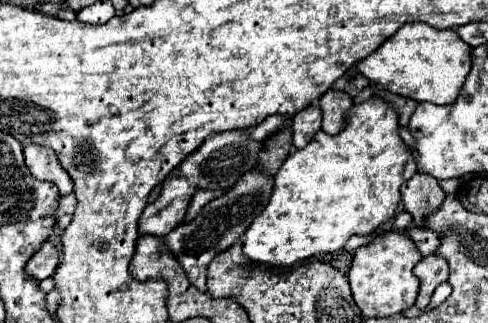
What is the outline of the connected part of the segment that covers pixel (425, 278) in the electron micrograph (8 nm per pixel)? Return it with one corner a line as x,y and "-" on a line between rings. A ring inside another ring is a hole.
424,257
416,267
414,267
416,277
420,279
420,293
416,299
416,307
426,307
430,303
430,297
434,289
448,281
448,263
442,257

